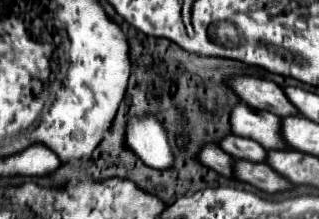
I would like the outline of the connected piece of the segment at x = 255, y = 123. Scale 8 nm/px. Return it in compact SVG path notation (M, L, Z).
M239 103L233 113L231 113L231 127L233 133L239 137L251 137L259 145L263 145L267 151L287 151L291 149L283 141L281 133L281 117L269 113L269 111L259 111L253 107L247 107L245 103Z

